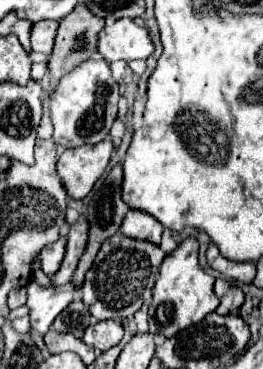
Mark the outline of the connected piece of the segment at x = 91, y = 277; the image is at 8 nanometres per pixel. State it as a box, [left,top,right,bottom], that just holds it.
[81,235,165,321]

